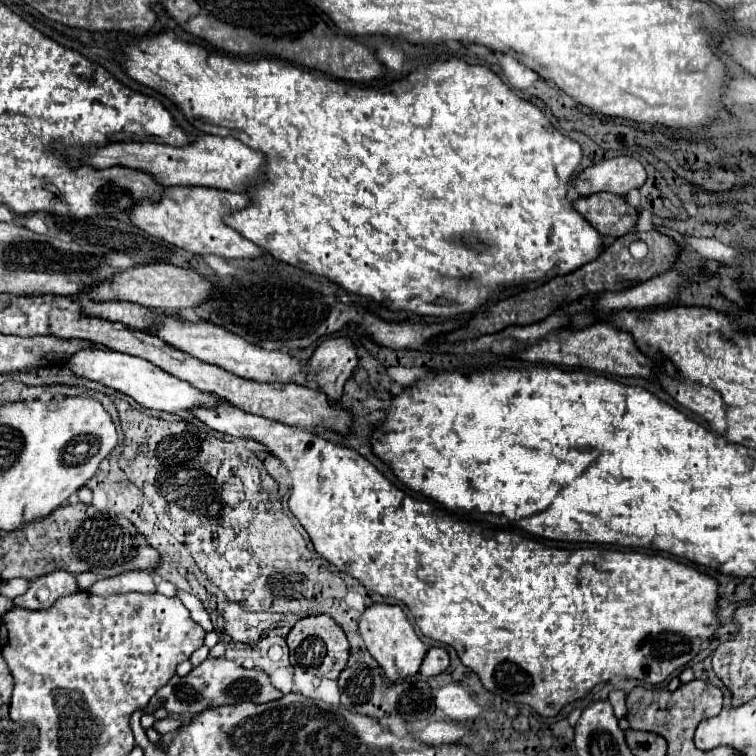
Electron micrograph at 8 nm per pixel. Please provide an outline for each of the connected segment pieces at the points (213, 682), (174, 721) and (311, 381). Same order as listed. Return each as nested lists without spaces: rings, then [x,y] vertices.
[[[207,658],[197,668],[193,668],[189,676],[183,676],[183,678],[173,676],[169,684],[159,688],[159,692],[151,698],[147,712],[153,714],[157,708],[165,708],[169,714],[197,716],[203,710],[215,708],[215,706],[241,704],[241,702],[265,704],[271,700],[279,700],[281,696],[283,692],[271,684],[269,676],[263,670],[245,670],[227,658]]]
[[[169,716],[169,718],[161,720],[161,722],[155,722],[153,728],[155,728],[159,734],[173,734],[173,732],[177,732],[183,724],[185,724],[185,720],[179,720],[179,718]]]
[[[329,338],[317,346],[309,360],[307,384],[327,394],[331,404],[343,396],[343,384],[357,366],[357,354],[347,338]]]

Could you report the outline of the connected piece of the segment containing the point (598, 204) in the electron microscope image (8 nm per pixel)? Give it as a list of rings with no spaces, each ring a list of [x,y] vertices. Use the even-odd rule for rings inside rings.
[[[599,192],[573,202],[573,208],[599,232],[613,238],[625,236],[637,224],[637,210],[623,196]]]

